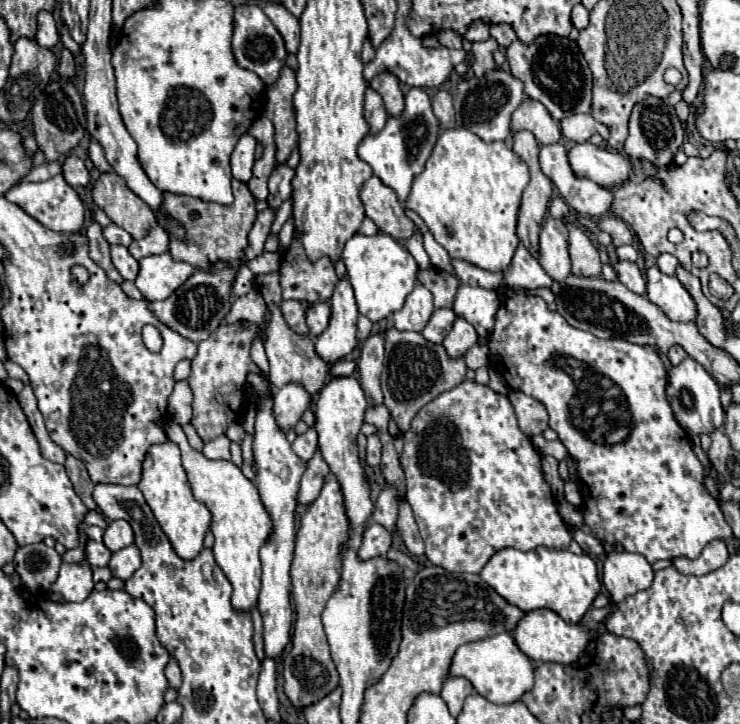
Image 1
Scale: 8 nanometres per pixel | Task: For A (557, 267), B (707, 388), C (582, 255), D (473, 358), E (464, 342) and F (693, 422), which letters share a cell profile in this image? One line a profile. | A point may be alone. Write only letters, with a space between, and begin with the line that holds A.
A
B F
C
D
E

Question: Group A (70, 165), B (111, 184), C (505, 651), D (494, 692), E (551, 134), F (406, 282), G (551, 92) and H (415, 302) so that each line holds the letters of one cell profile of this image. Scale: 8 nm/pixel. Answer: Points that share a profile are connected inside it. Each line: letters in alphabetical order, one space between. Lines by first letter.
A
B
C D
E
F
G
H

